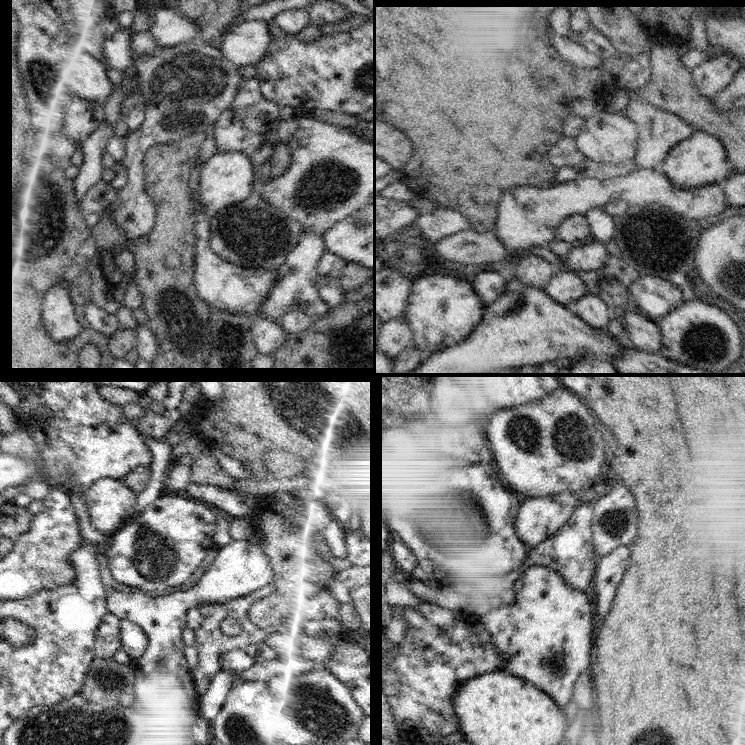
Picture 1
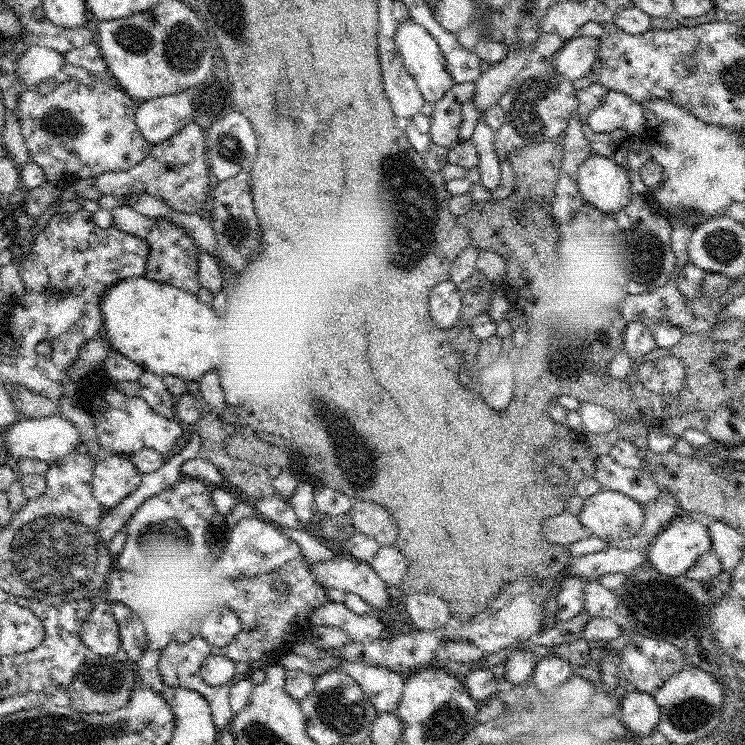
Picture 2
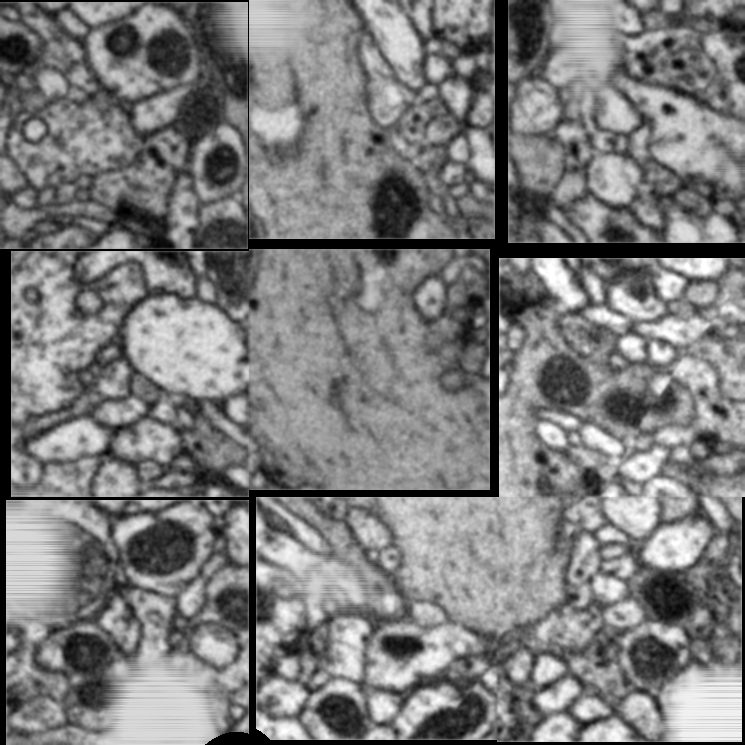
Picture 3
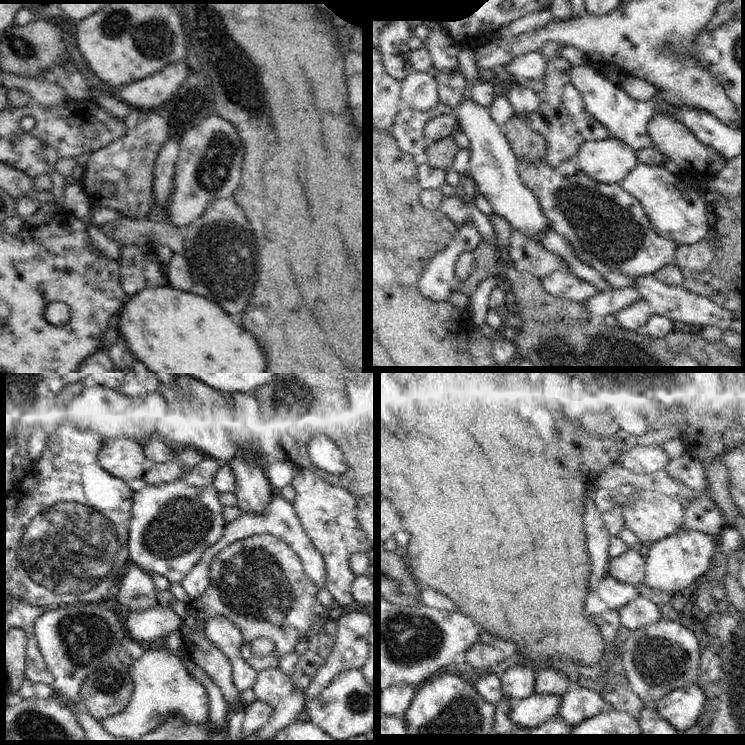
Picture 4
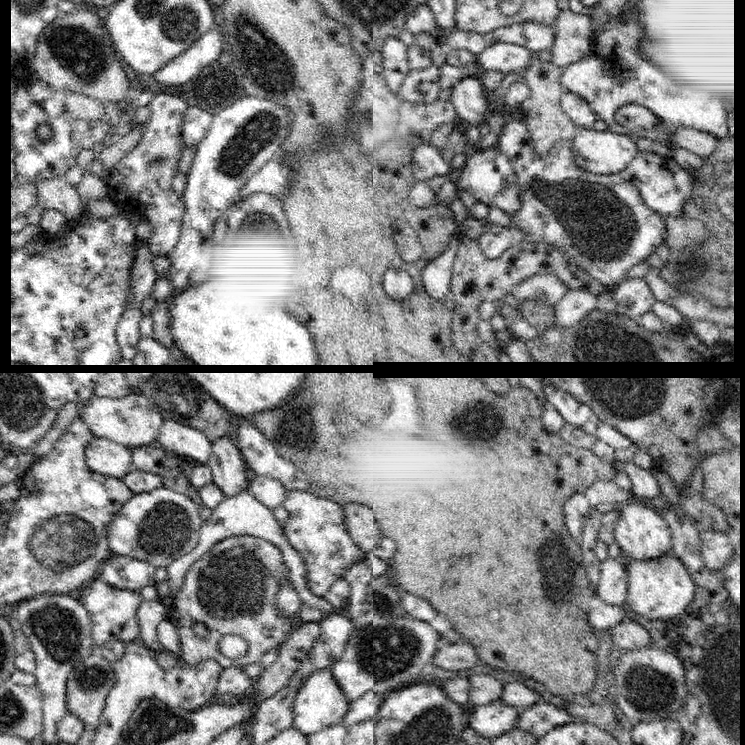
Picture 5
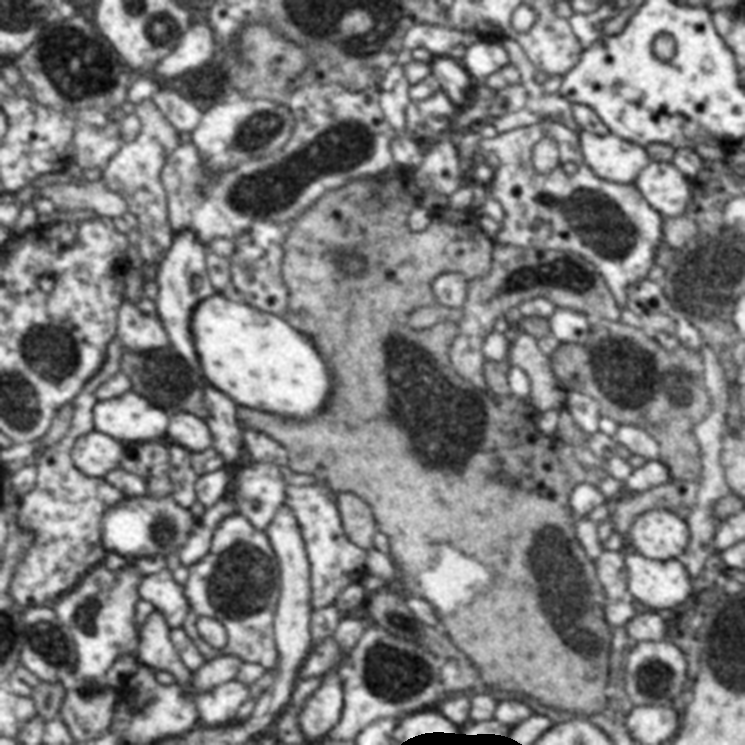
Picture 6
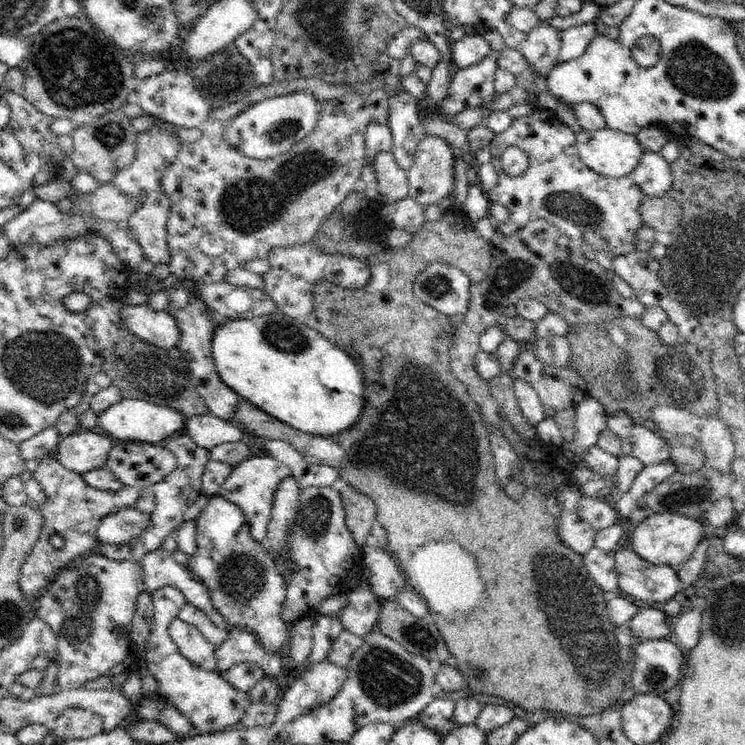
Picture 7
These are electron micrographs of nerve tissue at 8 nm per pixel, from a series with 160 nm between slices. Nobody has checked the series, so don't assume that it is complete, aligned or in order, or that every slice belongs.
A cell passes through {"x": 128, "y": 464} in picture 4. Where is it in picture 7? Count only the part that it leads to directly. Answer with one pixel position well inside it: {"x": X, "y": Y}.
{"x": 84, "y": 451}

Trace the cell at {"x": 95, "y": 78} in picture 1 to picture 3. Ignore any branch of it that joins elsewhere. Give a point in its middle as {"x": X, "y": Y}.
{"x": 395, "y": 33}

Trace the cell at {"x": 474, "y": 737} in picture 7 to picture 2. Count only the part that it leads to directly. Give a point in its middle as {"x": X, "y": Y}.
{"x": 573, "y": 697}

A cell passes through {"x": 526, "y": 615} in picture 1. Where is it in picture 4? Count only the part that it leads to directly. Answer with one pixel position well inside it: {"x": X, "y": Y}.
{"x": 140, "y": 269}

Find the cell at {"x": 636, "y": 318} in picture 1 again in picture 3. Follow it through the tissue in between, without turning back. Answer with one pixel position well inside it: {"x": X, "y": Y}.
{"x": 641, "y": 710}

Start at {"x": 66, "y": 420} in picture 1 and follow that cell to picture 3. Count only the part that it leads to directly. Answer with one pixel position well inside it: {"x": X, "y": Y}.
{"x": 148, "y": 439}

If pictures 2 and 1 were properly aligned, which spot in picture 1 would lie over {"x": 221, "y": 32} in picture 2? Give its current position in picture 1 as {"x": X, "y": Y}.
{"x": 608, "y": 416}

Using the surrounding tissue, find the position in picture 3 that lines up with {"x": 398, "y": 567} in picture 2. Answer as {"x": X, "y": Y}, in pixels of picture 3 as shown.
{"x": 398, "y": 571}

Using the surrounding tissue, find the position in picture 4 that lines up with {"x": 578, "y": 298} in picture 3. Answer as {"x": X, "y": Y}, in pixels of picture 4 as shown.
{"x": 575, "y": 272}

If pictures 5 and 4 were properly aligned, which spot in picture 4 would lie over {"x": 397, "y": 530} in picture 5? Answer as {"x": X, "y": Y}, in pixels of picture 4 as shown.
{"x": 408, "y": 513}

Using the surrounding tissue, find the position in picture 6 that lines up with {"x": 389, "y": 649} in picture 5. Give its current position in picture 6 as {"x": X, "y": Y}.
{"x": 402, "y": 659}

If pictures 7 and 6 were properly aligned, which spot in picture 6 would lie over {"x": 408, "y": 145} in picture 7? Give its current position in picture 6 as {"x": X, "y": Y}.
{"x": 407, "y": 143}

